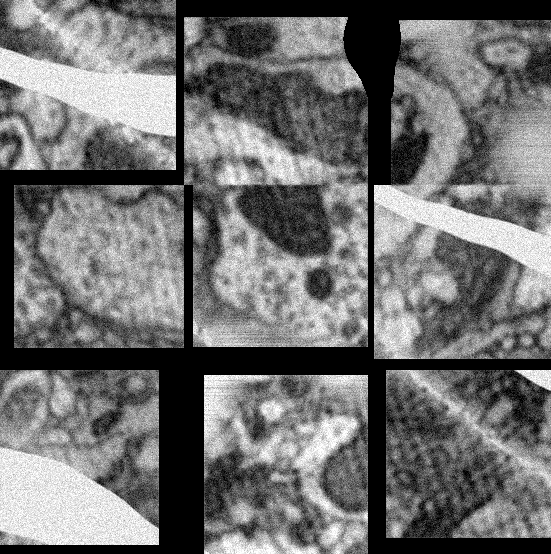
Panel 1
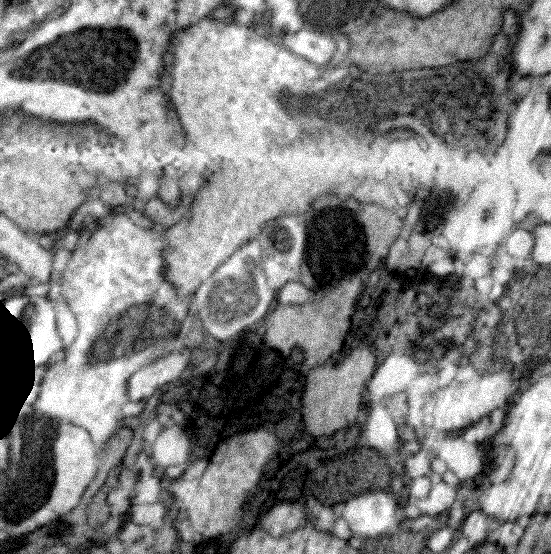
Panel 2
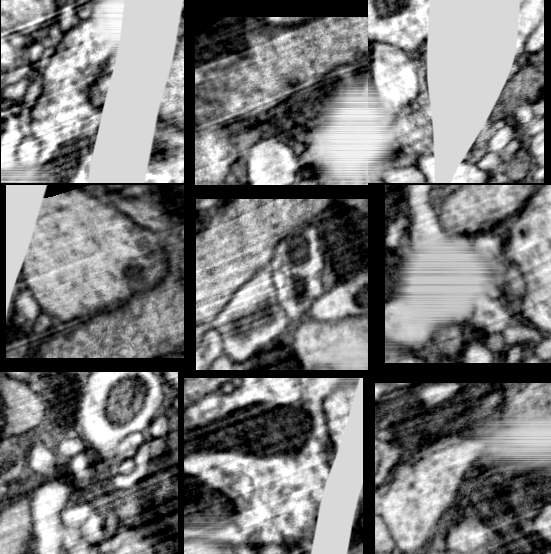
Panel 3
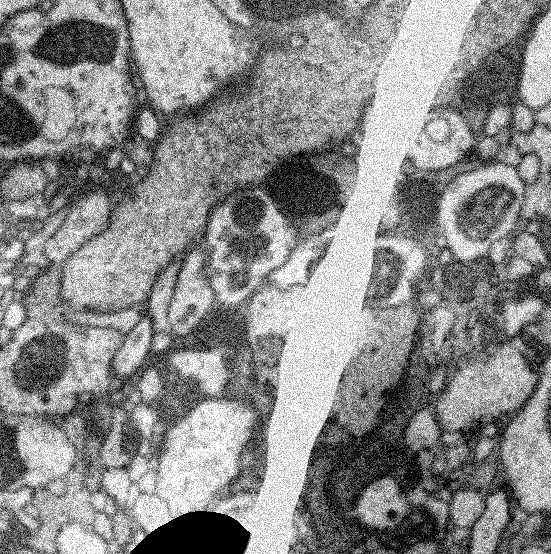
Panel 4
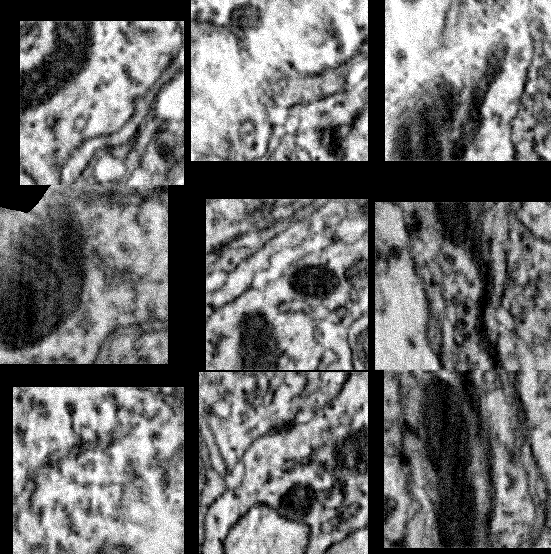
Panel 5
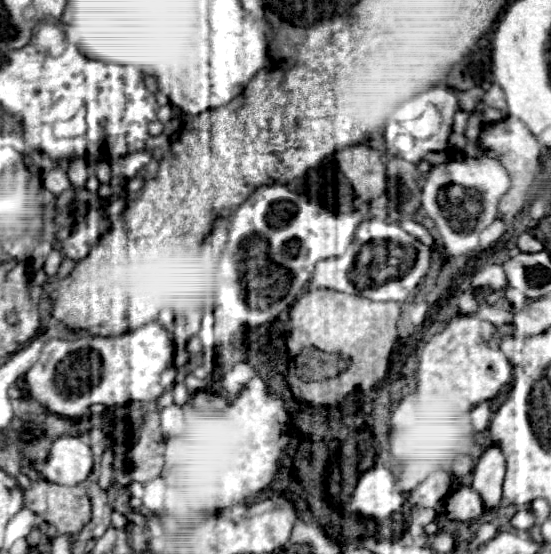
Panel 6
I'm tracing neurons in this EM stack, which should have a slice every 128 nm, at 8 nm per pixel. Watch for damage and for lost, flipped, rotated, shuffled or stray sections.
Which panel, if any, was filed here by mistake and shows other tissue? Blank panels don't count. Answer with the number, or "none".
5

